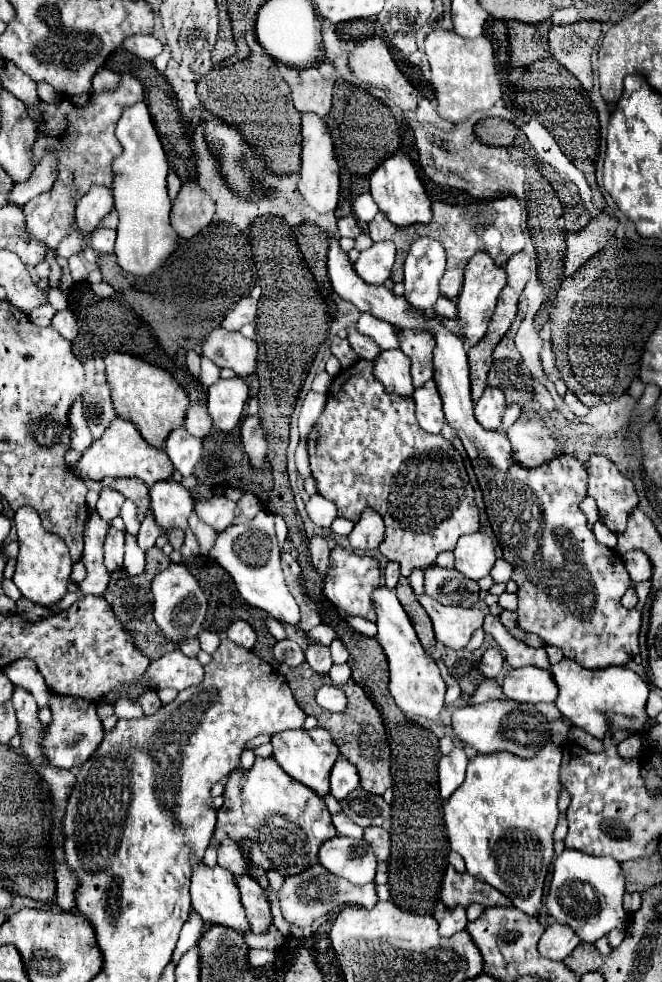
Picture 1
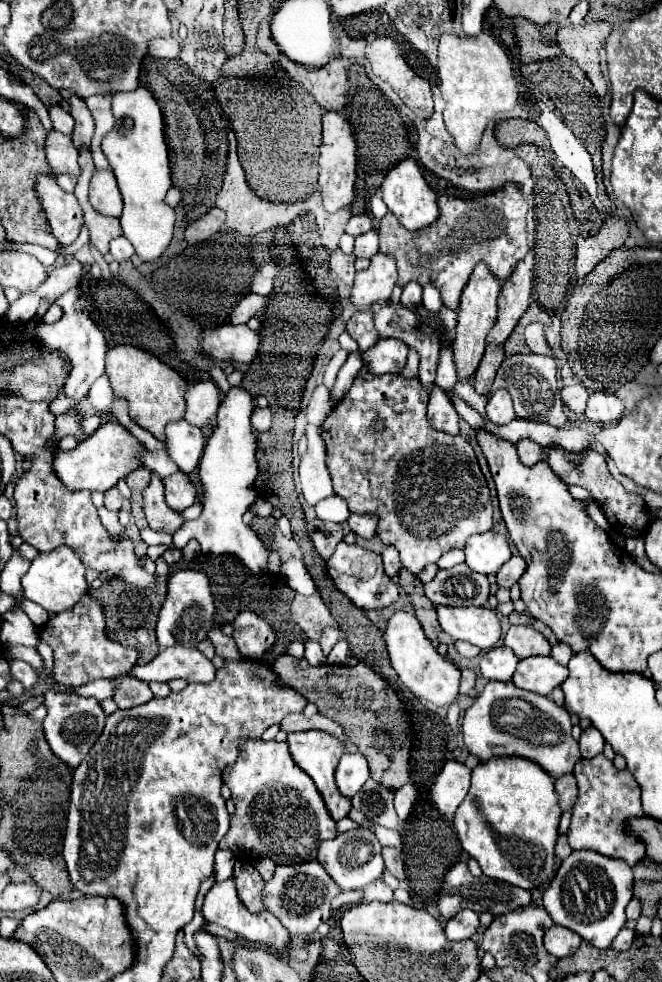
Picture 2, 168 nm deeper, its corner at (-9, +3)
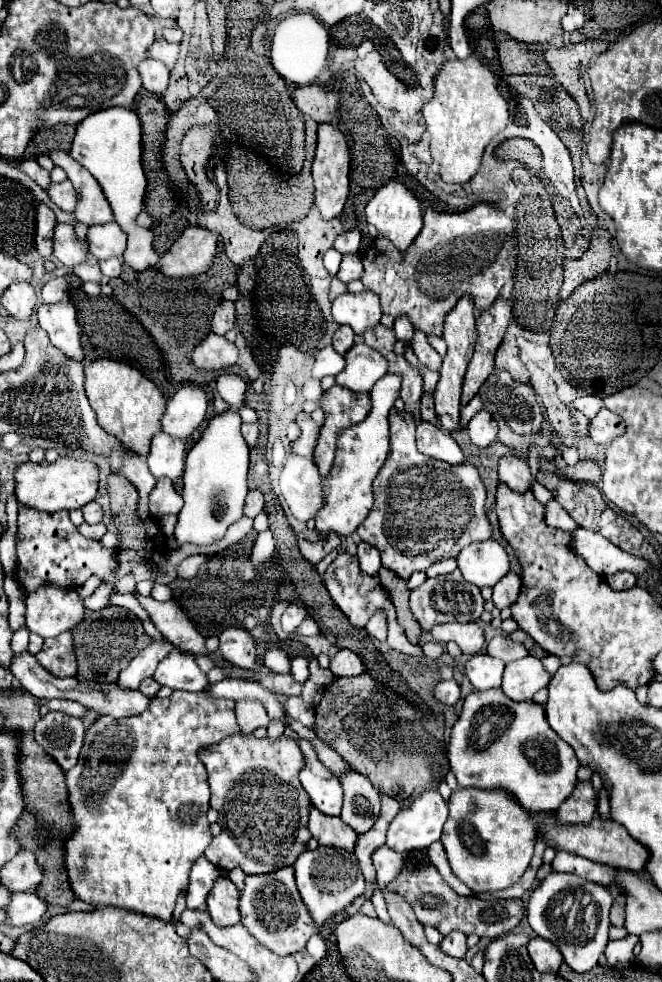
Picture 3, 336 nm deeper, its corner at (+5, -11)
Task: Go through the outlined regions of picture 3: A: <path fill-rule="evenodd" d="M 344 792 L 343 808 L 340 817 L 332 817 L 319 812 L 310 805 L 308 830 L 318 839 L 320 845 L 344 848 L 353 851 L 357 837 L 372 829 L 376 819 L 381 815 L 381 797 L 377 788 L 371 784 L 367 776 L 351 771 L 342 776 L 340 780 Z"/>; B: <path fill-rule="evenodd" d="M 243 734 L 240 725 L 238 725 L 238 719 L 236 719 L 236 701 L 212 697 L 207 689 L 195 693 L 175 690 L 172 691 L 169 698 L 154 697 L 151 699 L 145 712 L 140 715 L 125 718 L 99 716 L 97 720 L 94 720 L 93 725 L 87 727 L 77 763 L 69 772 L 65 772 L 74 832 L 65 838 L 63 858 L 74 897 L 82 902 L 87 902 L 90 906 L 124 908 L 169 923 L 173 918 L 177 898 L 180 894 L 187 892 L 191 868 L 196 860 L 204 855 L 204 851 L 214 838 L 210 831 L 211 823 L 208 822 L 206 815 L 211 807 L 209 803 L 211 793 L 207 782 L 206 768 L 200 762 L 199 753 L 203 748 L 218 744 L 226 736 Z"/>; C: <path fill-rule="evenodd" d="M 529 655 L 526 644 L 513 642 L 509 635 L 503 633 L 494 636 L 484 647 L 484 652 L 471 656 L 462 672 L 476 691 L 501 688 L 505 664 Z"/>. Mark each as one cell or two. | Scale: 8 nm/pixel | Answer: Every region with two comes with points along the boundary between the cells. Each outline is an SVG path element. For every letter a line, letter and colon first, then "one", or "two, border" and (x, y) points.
A: two, border (338, 817), (349, 827), (359, 834)
B: one
C: two, border (484, 652), (501, 659), (505, 663)

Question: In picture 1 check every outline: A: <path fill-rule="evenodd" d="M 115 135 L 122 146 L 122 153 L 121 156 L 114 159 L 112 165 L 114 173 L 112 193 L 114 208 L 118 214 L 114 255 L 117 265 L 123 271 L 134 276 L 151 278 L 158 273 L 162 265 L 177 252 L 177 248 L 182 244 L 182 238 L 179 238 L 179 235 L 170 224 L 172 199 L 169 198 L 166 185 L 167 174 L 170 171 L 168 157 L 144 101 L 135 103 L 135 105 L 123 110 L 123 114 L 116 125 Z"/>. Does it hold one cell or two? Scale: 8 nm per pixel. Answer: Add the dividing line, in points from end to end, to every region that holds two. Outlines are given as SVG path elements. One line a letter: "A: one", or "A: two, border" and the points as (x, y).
A: one

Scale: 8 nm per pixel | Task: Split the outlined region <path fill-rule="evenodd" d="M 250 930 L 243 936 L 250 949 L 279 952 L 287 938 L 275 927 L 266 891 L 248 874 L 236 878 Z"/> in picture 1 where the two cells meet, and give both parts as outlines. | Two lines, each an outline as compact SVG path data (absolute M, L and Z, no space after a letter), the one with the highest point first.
M248 874L236 878L245 914L250 925L250 932L255 935L267 933L274 923L266 891L259 886L257 880Z
M274 923L267 929L267 933L255 935L248 931L243 936L250 949L268 949L268 951L279 952L287 942L287 938L275 927Z

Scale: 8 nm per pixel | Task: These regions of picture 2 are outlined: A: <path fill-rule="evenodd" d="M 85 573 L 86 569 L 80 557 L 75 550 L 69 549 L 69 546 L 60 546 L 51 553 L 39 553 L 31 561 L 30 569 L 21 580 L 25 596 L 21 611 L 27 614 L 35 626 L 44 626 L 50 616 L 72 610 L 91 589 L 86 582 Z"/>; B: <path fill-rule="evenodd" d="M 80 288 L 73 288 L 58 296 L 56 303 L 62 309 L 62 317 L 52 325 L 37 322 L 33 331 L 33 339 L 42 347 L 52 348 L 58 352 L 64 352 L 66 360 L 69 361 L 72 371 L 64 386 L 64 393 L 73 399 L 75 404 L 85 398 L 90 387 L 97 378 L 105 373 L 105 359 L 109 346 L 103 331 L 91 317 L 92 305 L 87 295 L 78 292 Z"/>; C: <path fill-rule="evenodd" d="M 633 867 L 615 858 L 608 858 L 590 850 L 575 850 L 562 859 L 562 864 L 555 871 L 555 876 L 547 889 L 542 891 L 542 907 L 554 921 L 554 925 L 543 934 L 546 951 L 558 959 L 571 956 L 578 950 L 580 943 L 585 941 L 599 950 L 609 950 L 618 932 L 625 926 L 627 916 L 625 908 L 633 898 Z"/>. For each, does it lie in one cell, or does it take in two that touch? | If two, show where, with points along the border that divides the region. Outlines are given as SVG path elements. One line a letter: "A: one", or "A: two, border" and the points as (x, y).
A: two, border (25, 599), (30, 599), (41, 605), (50, 615)
B: one
C: two, border (554, 925), (563, 925), (567, 929), (571, 929), (583, 940)

